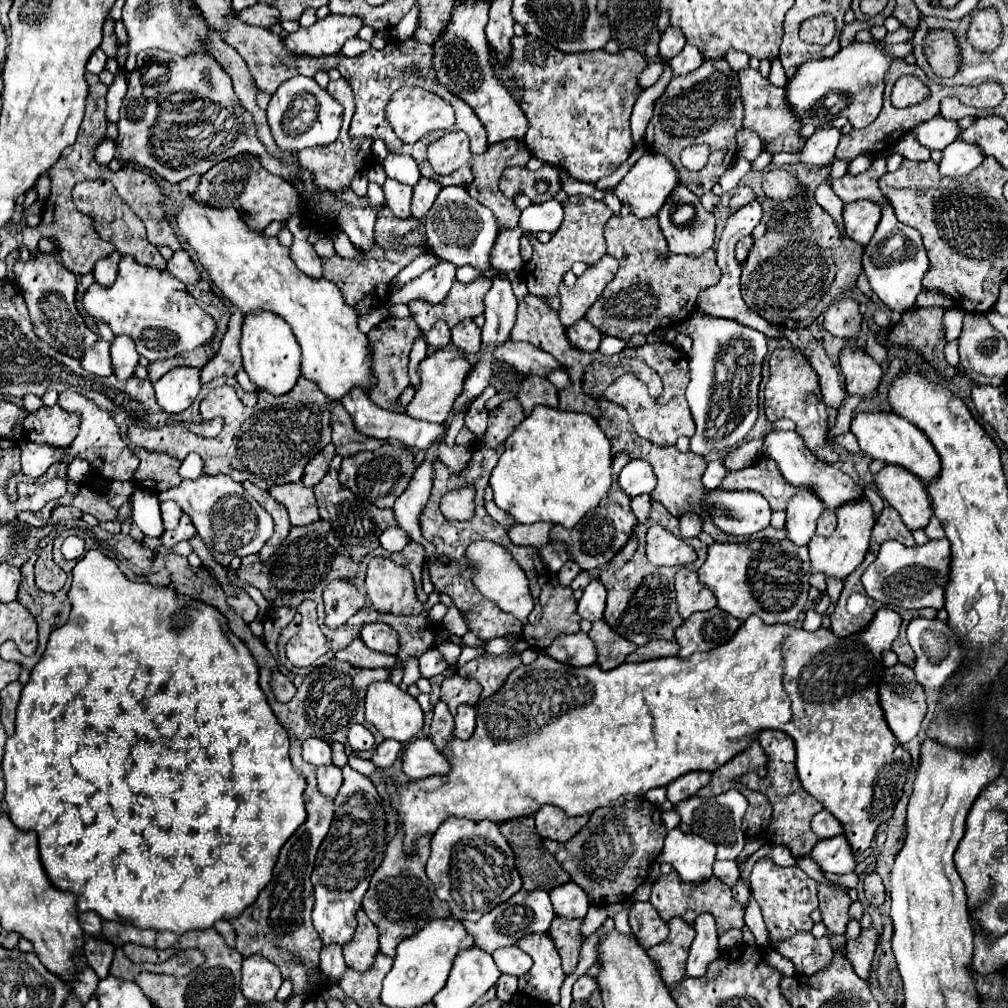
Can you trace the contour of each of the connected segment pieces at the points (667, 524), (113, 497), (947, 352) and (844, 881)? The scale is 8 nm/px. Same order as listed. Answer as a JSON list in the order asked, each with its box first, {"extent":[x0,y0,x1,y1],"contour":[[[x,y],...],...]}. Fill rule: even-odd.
[{"extent":[601,502,683,646],"contour":[[[653,502],[649,522],[643,526],[635,526],[633,532],[639,536],[639,548],[633,554],[633,558],[621,568],[621,570],[603,570],[601,582],[607,590],[607,608],[603,620],[623,638],[635,642],[637,646],[643,646],[651,640],[673,640],[675,630],[683,624],[683,618],[677,612],[675,602],[675,590],[673,590],[673,576],[677,568],[661,568],[649,564],[645,558],[645,534],[651,524],[661,524],[675,536],[681,536],[679,532],[679,518],[671,516],[663,504]]]},{"extent":[107,482,133,508],"contour":[[[111,482],[109,484],[109,488],[107,488],[107,496],[109,496],[109,502],[111,502],[111,506],[113,508],[119,508],[125,500],[129,500],[131,498],[131,494],[133,494],[133,484],[131,482]]]},{"extent":[944,340,962,373],"contour":[[[954,340],[948,342],[944,348],[944,355],[954,368],[957,368],[957,372],[959,373],[962,370],[962,365],[960,364],[960,357],[958,353],[958,340]]]},{"extent":[823,872,859,889],"contour":[[[824,872],[823,875],[835,884],[852,889],[856,889],[859,883],[859,877],[855,873],[851,873],[851,875],[835,875],[833,873]]]}]

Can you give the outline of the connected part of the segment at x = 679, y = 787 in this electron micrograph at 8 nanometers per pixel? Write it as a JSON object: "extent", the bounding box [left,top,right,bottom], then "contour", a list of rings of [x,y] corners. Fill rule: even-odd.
{"extent":[667,772,711,804],"contour":[[[689,772],[689,774],[673,780],[673,784],[667,786],[667,798],[673,804],[679,804],[681,800],[697,794],[697,790],[707,786],[709,780],[711,780],[711,772]]]}

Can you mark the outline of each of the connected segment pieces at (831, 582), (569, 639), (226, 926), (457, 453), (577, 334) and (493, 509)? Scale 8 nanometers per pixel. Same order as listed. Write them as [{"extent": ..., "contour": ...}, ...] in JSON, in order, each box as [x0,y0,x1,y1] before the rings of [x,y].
[{"extent":[827,578,843,602],"contour":[[[827,578],[827,592],[829,592],[831,602],[839,600],[841,588],[843,588],[843,580],[839,580],[839,578]]]},{"extent":[543,632,597,666],"contour":[[[585,632],[561,634],[553,640],[549,648],[543,650],[549,658],[569,664],[569,666],[591,666],[597,660],[597,650]]]},{"extent":[213,920,233,946],"contour":[[[219,920],[219,922],[215,922],[213,928],[225,938],[225,942],[227,942],[229,946],[233,946],[233,928],[231,928],[231,924],[229,924],[227,920]]]},{"extent":[439,442,471,472],"contour":[[[441,442],[441,446],[439,446],[439,460],[443,464],[447,464],[449,470],[453,470],[453,472],[461,472],[461,468],[469,460],[469,454],[471,454],[469,446],[457,446],[455,444],[453,448],[449,448],[445,442]]]},{"extent":[567,320,603,352],"contour":[[[579,320],[577,324],[567,328],[567,338],[569,338],[571,346],[575,346],[577,350],[595,352],[599,348],[603,334],[597,332],[597,328],[593,328],[593,324],[589,324],[587,320]]]},{"extent":[485,501,517,528],"contour":[[[485,501],[485,509],[487,510],[487,513],[499,524],[504,526],[505,528],[509,528],[517,522],[506,512],[498,508],[494,502],[488,502]]]}]

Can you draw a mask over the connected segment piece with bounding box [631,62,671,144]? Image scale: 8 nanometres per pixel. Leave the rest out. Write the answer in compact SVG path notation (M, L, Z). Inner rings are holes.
M665 62L665 72L663 76L657 80L657 84L653 84L651 88L645 88L641 92L641 96L637 98L635 106L633 106L633 114L631 114L631 134L633 134L633 142L635 144L643 144L645 140L645 128L649 124L649 120L653 118L653 108L655 102L661 98L661 94L665 92L667 84L671 82L671 68Z

